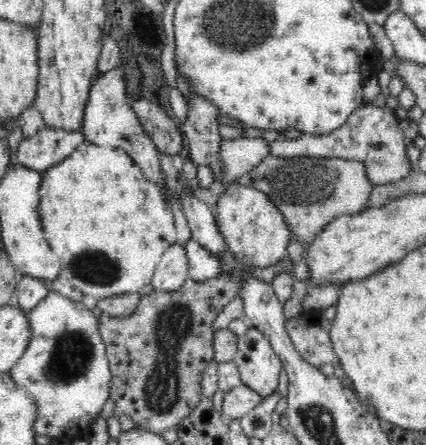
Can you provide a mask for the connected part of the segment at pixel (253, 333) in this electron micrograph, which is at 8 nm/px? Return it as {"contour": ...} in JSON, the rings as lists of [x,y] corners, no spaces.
{"contour":[[[249,325],[239,337],[233,362],[245,387],[264,398],[276,393],[283,365],[271,343],[254,326]]]}

